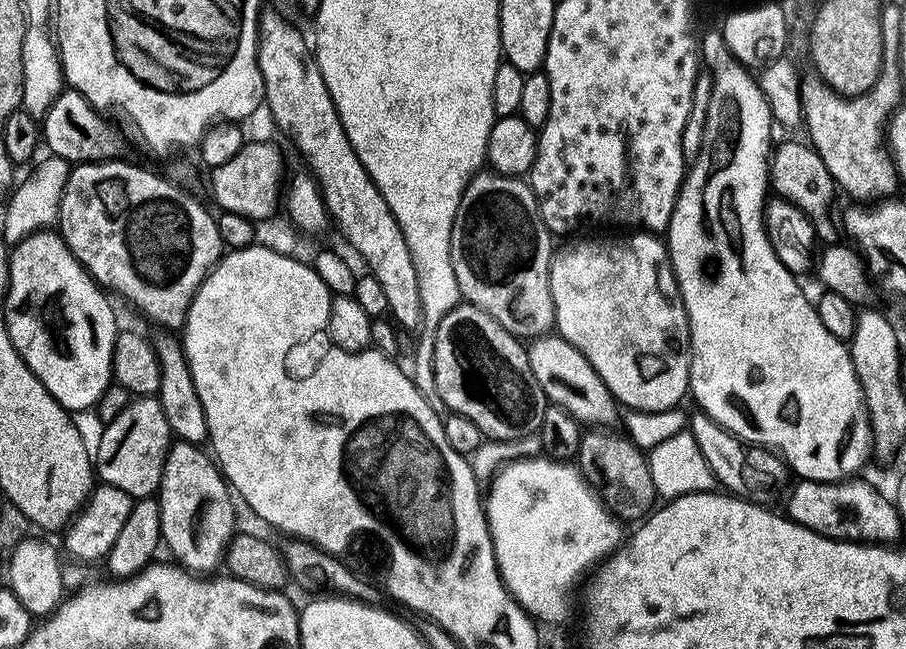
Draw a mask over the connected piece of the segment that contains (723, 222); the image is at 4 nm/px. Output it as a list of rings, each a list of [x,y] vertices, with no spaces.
[[[708,40],[707,67],[712,67],[710,79],[713,89],[710,90],[709,108],[706,110],[704,137],[702,138],[700,153],[691,161],[680,185],[680,193],[668,223],[666,243],[668,257],[672,260],[672,273],[680,287],[680,293],[686,306],[686,314],[690,322],[690,355],[692,358],[692,378],[690,381],[691,399],[696,399],[699,407],[714,422],[718,422],[730,434],[738,439],[757,446],[767,446],[775,450],[782,457],[785,464],[799,479],[802,480],[831,480],[839,482],[845,478],[855,477],[864,468],[868,455],[873,455],[871,435],[851,436],[852,427],[866,416],[864,395],[858,382],[858,374],[854,374],[854,362],[849,345],[845,341],[834,338],[826,326],[822,326],[822,318],[818,318],[815,303],[800,289],[801,281],[792,275],[791,270],[782,266],[768,241],[764,230],[764,209],[770,196],[770,181],[768,178],[768,162],[770,159],[770,145],[773,143],[771,132],[774,129],[771,107],[767,104],[757,79],[741,64],[734,62],[730,50],[720,52],[720,44],[716,40]]]

